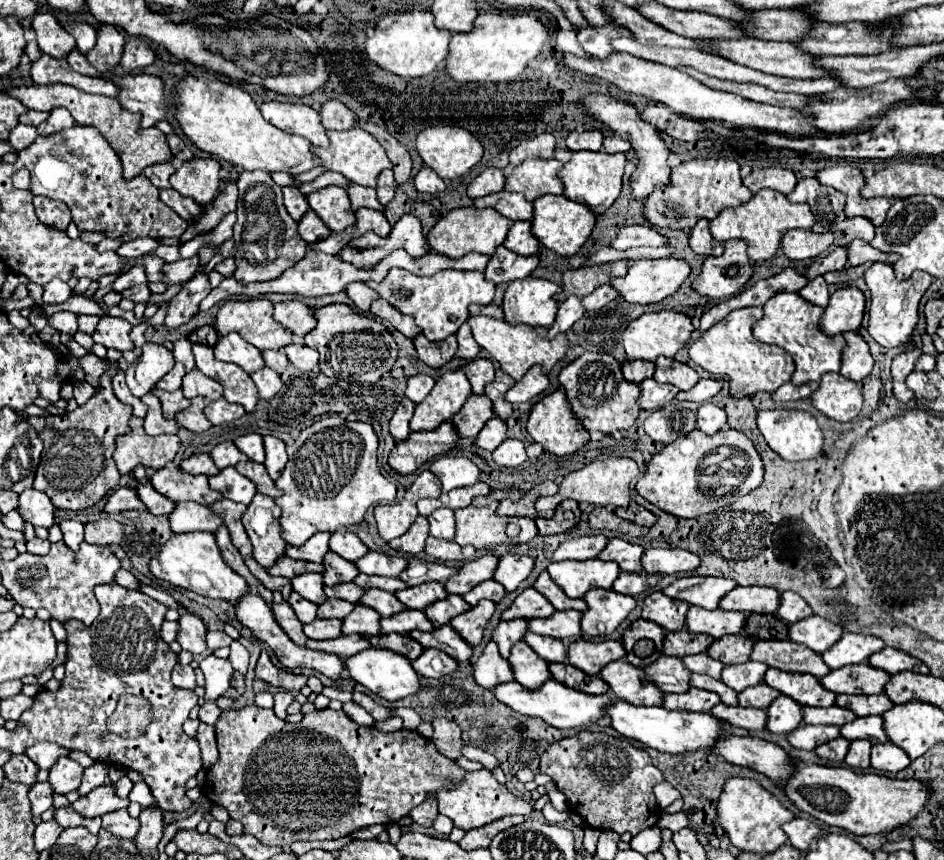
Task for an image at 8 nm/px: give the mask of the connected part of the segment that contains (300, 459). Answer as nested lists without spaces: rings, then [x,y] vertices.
[[[328,417],[322,421],[316,421],[316,425],[304,429],[300,437],[296,439],[296,445],[292,453],[288,453],[288,465],[282,471],[282,475],[276,479],[276,487],[282,489],[282,497],[276,499],[276,505],[282,509],[280,525],[282,525],[282,537],[290,545],[304,545],[314,533],[318,531],[330,531],[334,533],[340,527],[350,527],[356,523],[362,523],[364,513],[370,505],[378,503],[392,503],[396,499],[396,485],[380,473],[378,467],[378,437],[368,423],[350,423],[340,417]]]

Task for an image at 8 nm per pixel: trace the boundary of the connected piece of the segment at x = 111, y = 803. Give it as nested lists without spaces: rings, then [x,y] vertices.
[[[100,785],[92,789],[88,795],[80,797],[76,803],[72,803],[72,809],[82,817],[102,817],[104,813],[110,813],[122,807],[128,807],[128,801],[116,797],[112,785]]]

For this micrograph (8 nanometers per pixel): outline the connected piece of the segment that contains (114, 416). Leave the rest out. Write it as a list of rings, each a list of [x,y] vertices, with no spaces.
[[[116,365],[108,367],[108,373],[104,373],[104,377],[100,377],[100,387],[94,391],[94,395],[88,399],[88,403],[76,407],[74,411],[70,411],[68,415],[48,415],[48,417],[28,417],[28,423],[34,425],[34,429],[38,431],[40,439],[44,441],[44,451],[42,451],[42,459],[40,459],[40,469],[36,471],[34,477],[34,489],[44,491],[52,503],[58,509],[70,509],[70,511],[78,511],[78,509],[86,509],[92,507],[94,503],[98,503],[104,495],[112,493],[118,487],[120,481],[120,473],[114,465],[112,453],[116,447],[116,437],[124,435],[130,431],[130,417],[132,417],[132,407],[118,401],[116,395],[112,393],[112,377],[118,373]]]

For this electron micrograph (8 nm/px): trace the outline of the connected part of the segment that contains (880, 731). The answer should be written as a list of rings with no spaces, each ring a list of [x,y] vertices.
[[[878,715],[870,717],[858,717],[856,721],[840,727],[840,733],[844,739],[854,741],[854,739],[868,739],[870,743],[886,743],[888,735],[884,733],[884,719]]]

